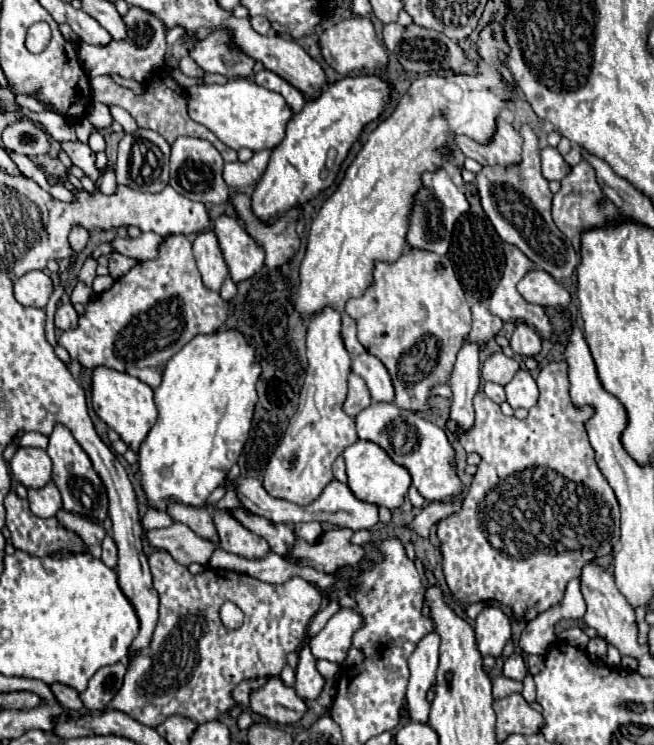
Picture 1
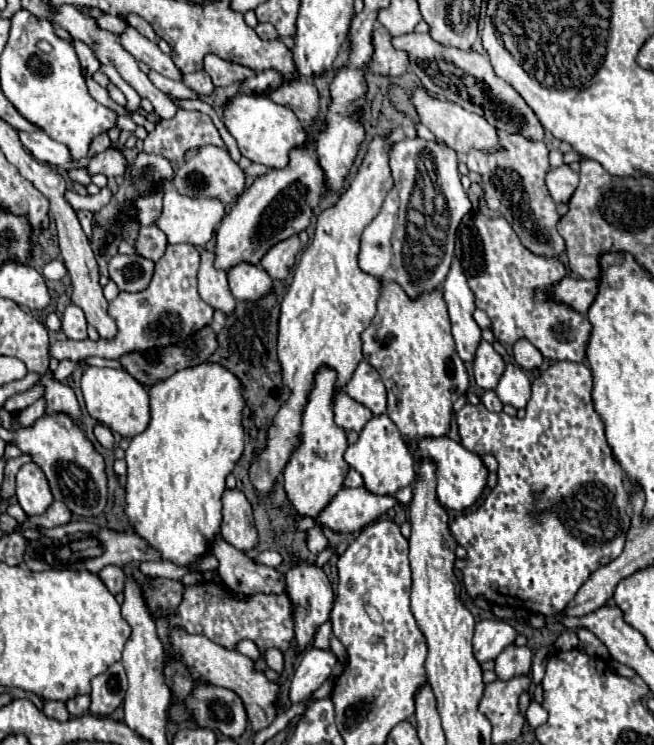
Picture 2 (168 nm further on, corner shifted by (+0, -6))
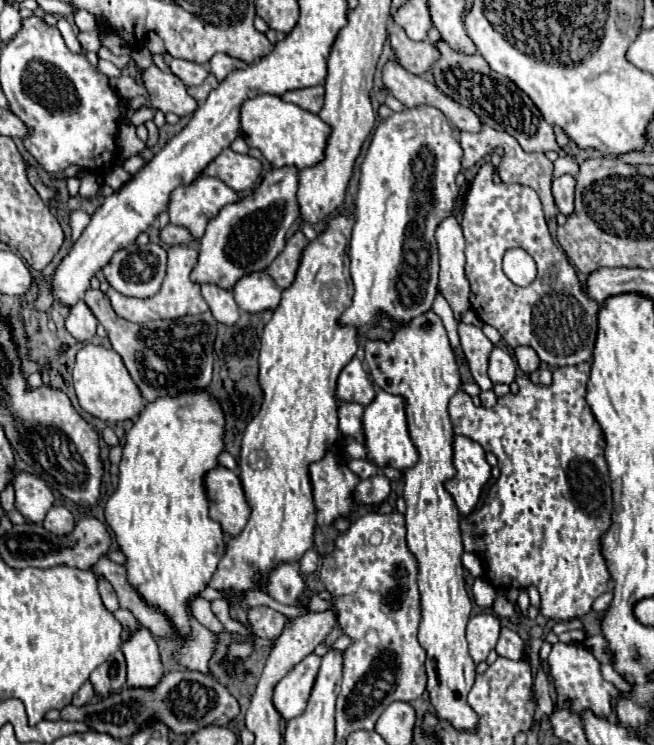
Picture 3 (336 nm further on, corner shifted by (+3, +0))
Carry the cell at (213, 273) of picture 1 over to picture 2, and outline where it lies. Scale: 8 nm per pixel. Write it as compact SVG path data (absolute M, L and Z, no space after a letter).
M201 250L199 294L215 310L223 310L231 314L231 310L235 308L235 298L227 286L227 272L215 268L215 258L217 258L215 252Z

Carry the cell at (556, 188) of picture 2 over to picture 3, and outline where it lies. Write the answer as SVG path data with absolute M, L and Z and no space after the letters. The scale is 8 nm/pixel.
M560 176L552 182L556 206L564 216L570 216L574 212L574 184L576 180L572 176Z

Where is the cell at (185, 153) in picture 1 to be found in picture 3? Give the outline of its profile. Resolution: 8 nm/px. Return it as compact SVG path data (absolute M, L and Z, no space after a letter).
M230 148L222 150L212 164L204 170L206 176L220 178L236 192L252 190L260 178L262 162L258 158L252 158L248 154L238 154Z

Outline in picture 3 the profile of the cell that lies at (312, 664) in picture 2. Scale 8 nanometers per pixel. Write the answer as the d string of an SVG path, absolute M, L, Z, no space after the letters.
M310 654L274 688L274 708L286 722L304 712L316 680L316 668L320 668L320 658Z

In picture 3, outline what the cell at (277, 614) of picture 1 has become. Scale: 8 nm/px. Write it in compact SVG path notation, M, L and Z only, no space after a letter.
M268 606L252 608L248 614L248 620L250 620L254 634L264 640L272 640L272 638L280 636L284 630L284 624L286 624L286 616Z

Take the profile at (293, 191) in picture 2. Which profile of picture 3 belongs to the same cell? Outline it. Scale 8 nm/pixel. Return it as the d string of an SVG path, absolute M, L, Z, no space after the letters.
M278 168L268 172L250 196L224 206L220 214L208 222L204 236L200 238L198 264L190 274L192 282L216 284L224 290L232 290L240 278L266 270L284 250L288 238L300 230L296 188L298 170Z

